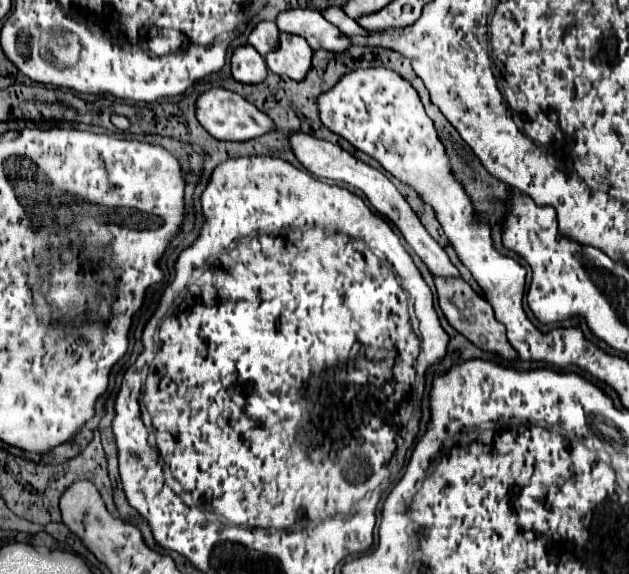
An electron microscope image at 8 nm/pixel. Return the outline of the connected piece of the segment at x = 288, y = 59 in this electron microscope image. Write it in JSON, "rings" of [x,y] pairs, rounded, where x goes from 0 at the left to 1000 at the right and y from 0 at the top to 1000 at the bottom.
{"rings":[[[445,57],[442,82],[423,96],[423,113],[439,131],[480,141],[493,120],[493,103],[496,85],[480,64]]]}

